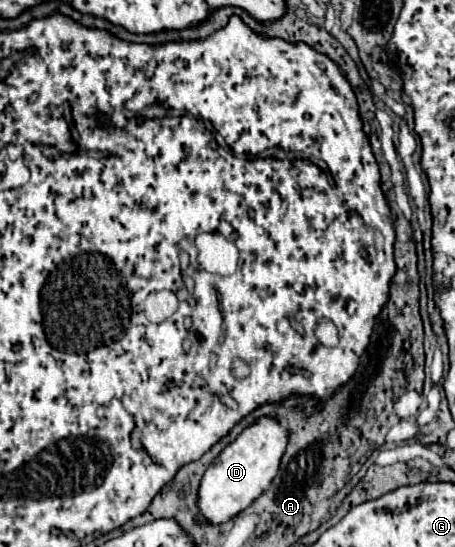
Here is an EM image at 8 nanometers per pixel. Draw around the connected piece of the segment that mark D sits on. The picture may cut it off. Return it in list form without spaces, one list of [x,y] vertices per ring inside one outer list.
[[[259,417],[253,425],[243,429],[239,437],[229,443],[209,465],[199,487],[199,509],[203,517],[213,523],[225,523],[243,509],[247,509],[273,481],[285,455],[291,431],[273,417]]]

